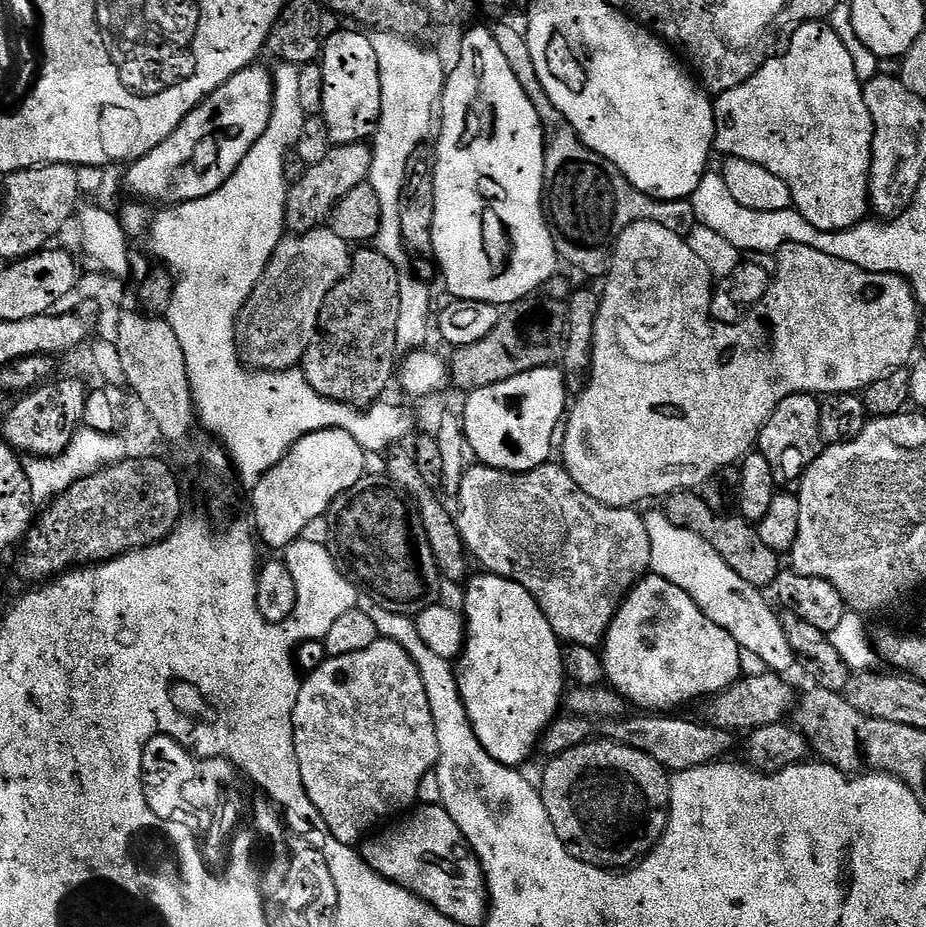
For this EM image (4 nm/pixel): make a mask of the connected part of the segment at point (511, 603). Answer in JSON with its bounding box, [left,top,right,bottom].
[455,574,566,769]

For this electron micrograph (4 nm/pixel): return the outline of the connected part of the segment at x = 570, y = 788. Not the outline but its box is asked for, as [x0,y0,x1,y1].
[538,738,670,870]

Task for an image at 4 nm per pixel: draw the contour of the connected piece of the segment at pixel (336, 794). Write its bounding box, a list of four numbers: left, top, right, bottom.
[292,638,440,845]

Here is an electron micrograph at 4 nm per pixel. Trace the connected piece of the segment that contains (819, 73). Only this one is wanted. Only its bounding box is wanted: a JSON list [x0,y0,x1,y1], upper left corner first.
[715,20,874,232]

